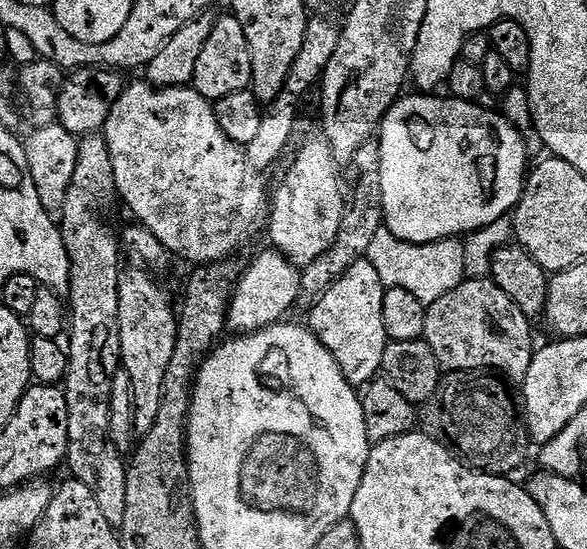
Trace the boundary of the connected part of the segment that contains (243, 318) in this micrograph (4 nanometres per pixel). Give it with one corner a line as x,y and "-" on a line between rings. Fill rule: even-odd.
266,248
262,254
253,258
250,266
246,265
241,278
233,287
233,296
229,299
228,329
234,335
244,336
254,330
265,330
276,326
286,317
293,305
298,305
301,297
302,271
290,258
285,258
275,249

